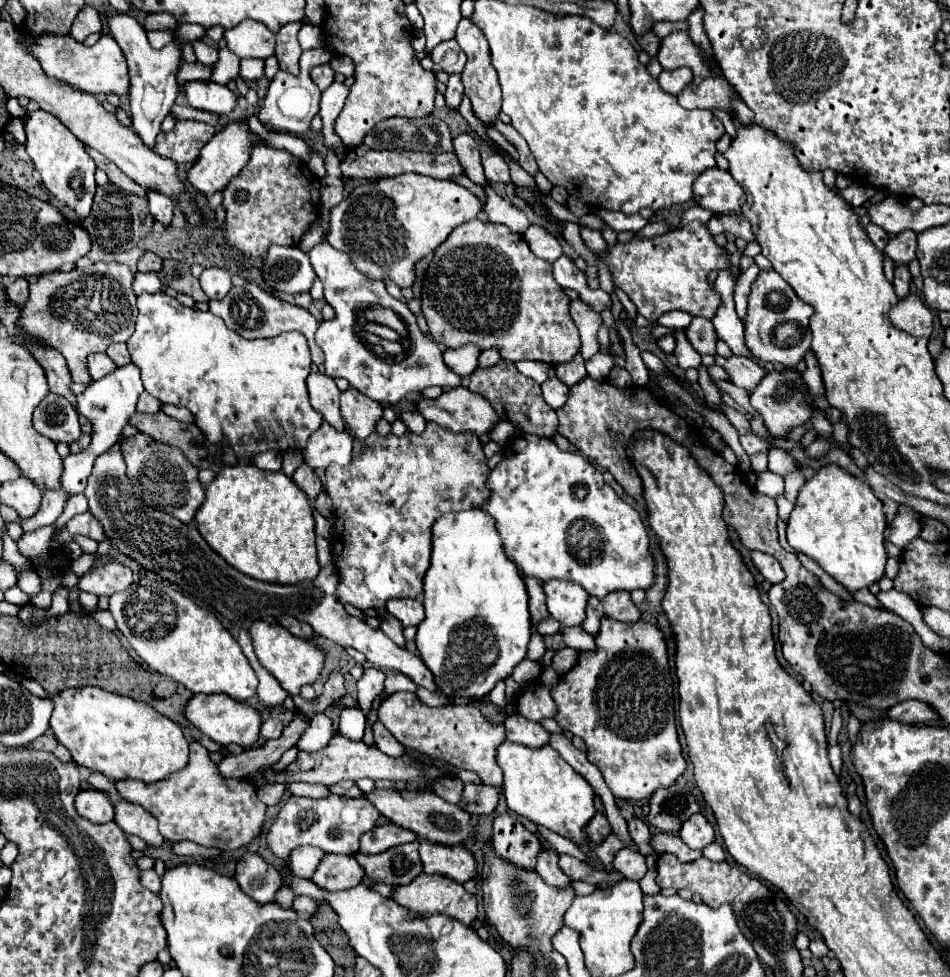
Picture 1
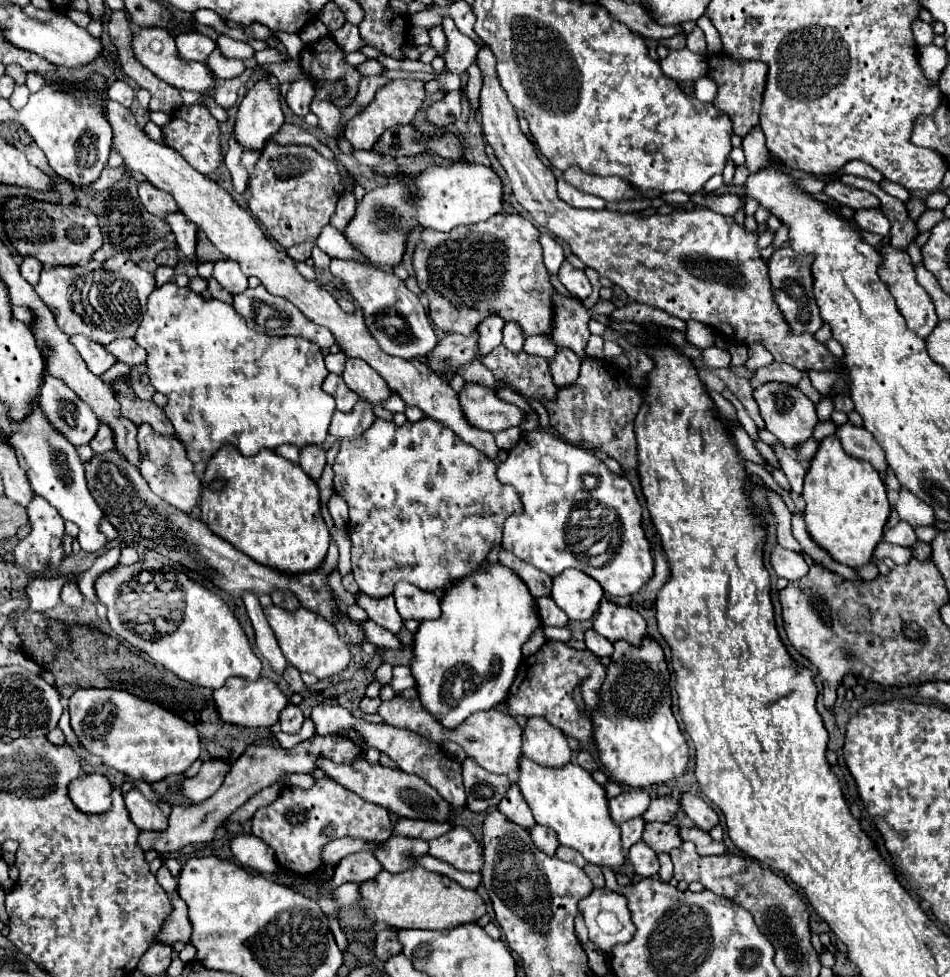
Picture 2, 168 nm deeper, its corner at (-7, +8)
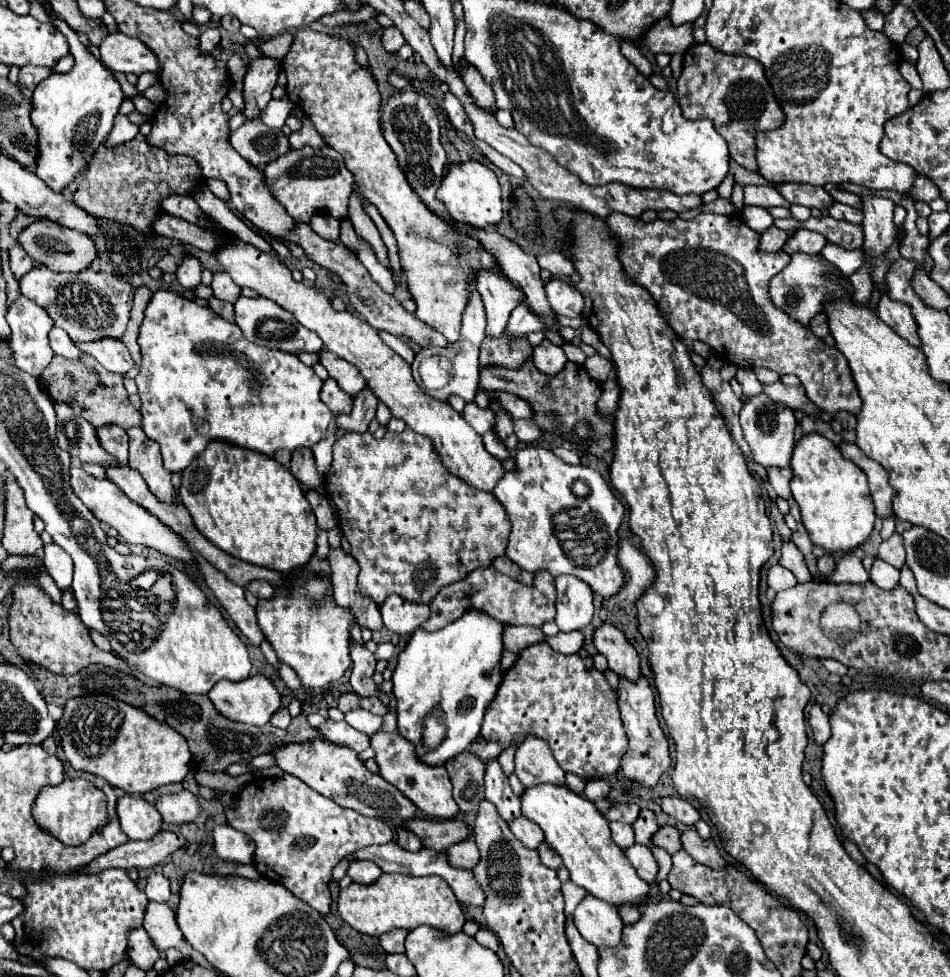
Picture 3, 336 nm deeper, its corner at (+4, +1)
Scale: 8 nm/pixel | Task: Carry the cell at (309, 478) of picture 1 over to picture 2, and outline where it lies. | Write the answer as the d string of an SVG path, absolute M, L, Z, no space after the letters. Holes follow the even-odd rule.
M305 446L301 448L301 456L299 456L299 466L313 478L317 480L325 468L325 450L323 446Z

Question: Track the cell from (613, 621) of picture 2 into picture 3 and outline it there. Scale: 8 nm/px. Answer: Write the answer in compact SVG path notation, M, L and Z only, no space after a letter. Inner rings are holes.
M604 623L594 633L594 645L608 659L608 667L614 673L626 675L628 679L636 679L640 675L640 655L630 645L624 631Z

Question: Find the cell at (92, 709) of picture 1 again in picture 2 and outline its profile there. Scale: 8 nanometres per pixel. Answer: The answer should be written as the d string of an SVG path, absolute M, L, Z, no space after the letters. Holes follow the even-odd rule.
M83 688L83 690L77 690L69 698L69 712L71 712L71 728L73 728L75 736L79 738L79 742L85 746L85 750L99 756L105 766L115 768L117 772L123 772L125 776L129 776L133 780L143 780L143 782L153 784L167 776L177 776L183 770L187 770L199 758L199 752L201 752L201 740L199 740L197 728L193 728L193 724L189 724L183 718L175 716L173 712L169 712L153 702L141 700L129 692Z

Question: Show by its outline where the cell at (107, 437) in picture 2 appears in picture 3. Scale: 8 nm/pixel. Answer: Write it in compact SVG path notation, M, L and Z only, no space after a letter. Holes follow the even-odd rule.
M106 425L96 429L100 447L112 455L120 465L128 465L128 435L118 425Z

